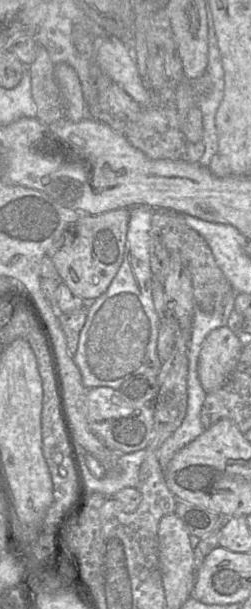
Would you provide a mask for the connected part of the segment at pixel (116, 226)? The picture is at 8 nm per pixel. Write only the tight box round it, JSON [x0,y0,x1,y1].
[52,208,129,301]

